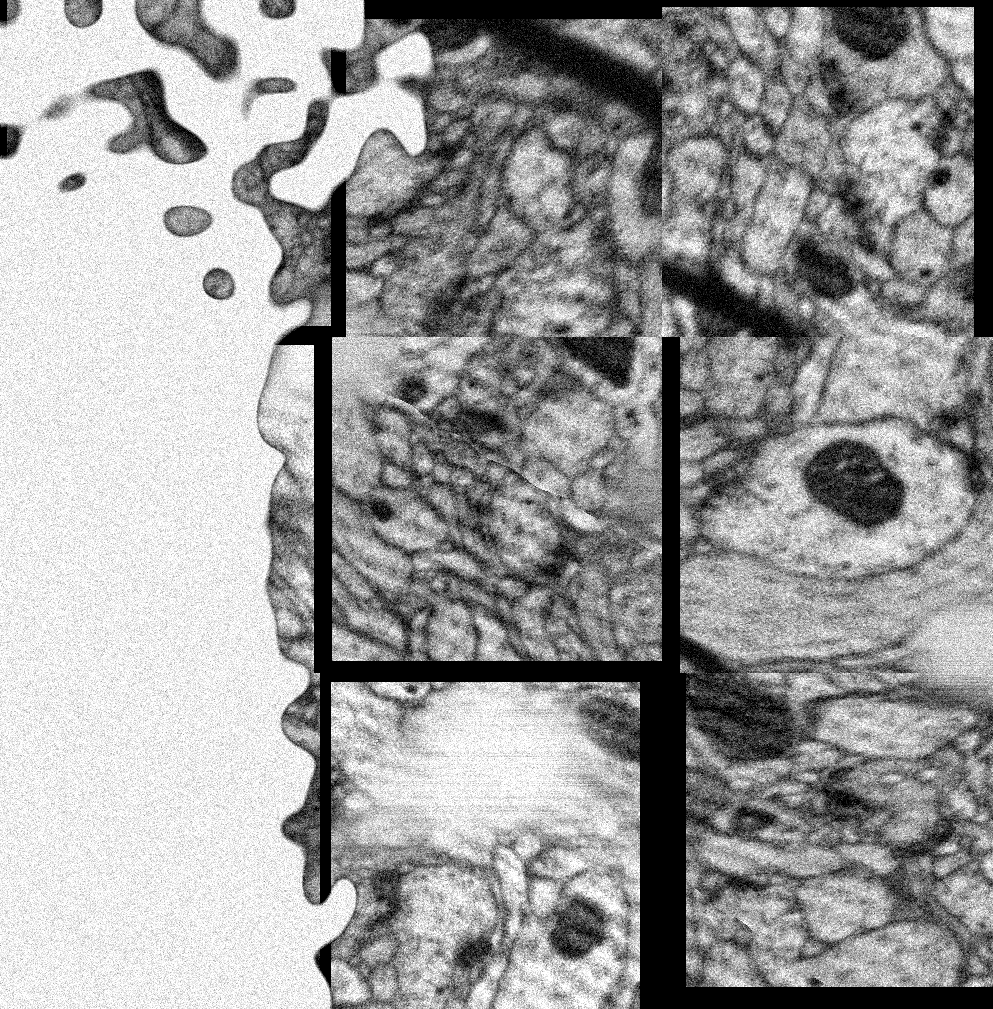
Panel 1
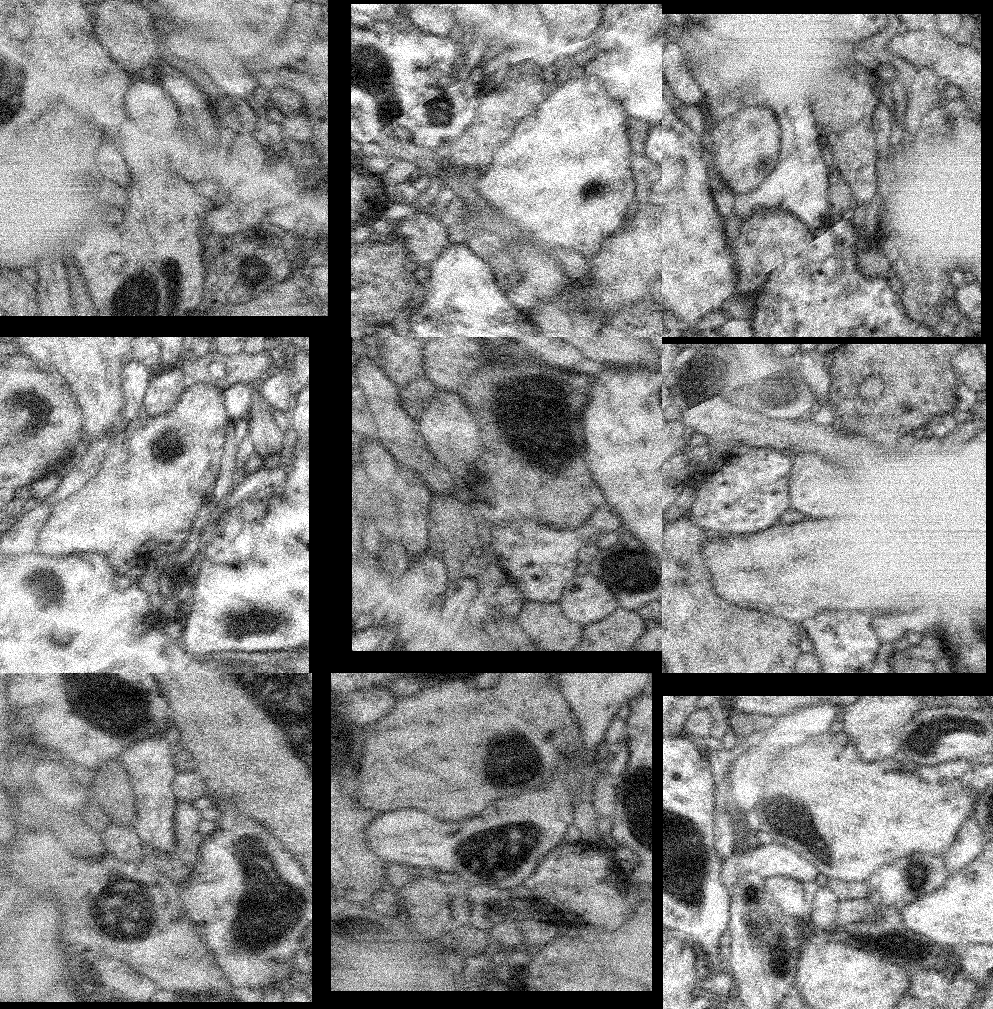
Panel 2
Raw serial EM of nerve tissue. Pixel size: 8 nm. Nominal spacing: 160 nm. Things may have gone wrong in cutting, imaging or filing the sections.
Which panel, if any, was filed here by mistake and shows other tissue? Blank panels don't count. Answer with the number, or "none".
none

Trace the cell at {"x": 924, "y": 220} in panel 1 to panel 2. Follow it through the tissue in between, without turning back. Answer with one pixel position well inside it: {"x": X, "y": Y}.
{"x": 546, "y": 623}

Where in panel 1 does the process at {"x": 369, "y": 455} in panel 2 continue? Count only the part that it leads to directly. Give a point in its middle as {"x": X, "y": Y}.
{"x": 747, "y": 84}

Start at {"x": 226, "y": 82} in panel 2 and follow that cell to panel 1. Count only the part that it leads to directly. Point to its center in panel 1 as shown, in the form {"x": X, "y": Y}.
{"x": 335, "y": 979}

